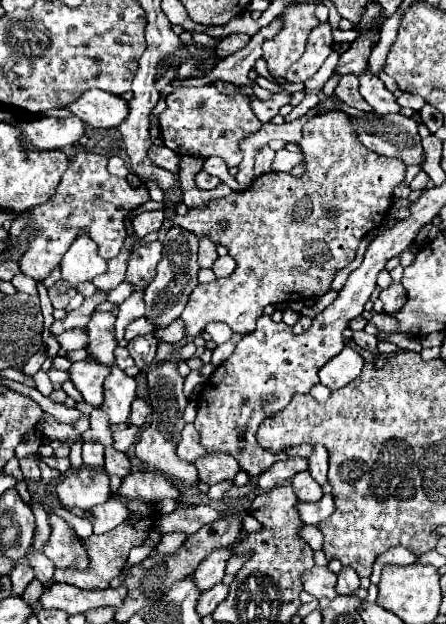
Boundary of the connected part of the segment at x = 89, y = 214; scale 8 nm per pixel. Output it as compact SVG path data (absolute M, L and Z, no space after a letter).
M77 153L69 159L69 167L61 177L61 185L57 187L57 193L43 205L37 205L31 209L29 225L35 229L35 237L29 239L29 249L23 253L19 267L25 275L33 277L35 281L49 277L49 273L61 263L61 257L65 255L67 247L75 241L77 233L85 227L89 231L89 237L97 243L99 255L103 259L113 259L119 249L123 247L123 241L127 237L125 233L125 215L147 203L149 191L145 187L131 187L125 179L109 175L107 171L107 159L97 153Z

